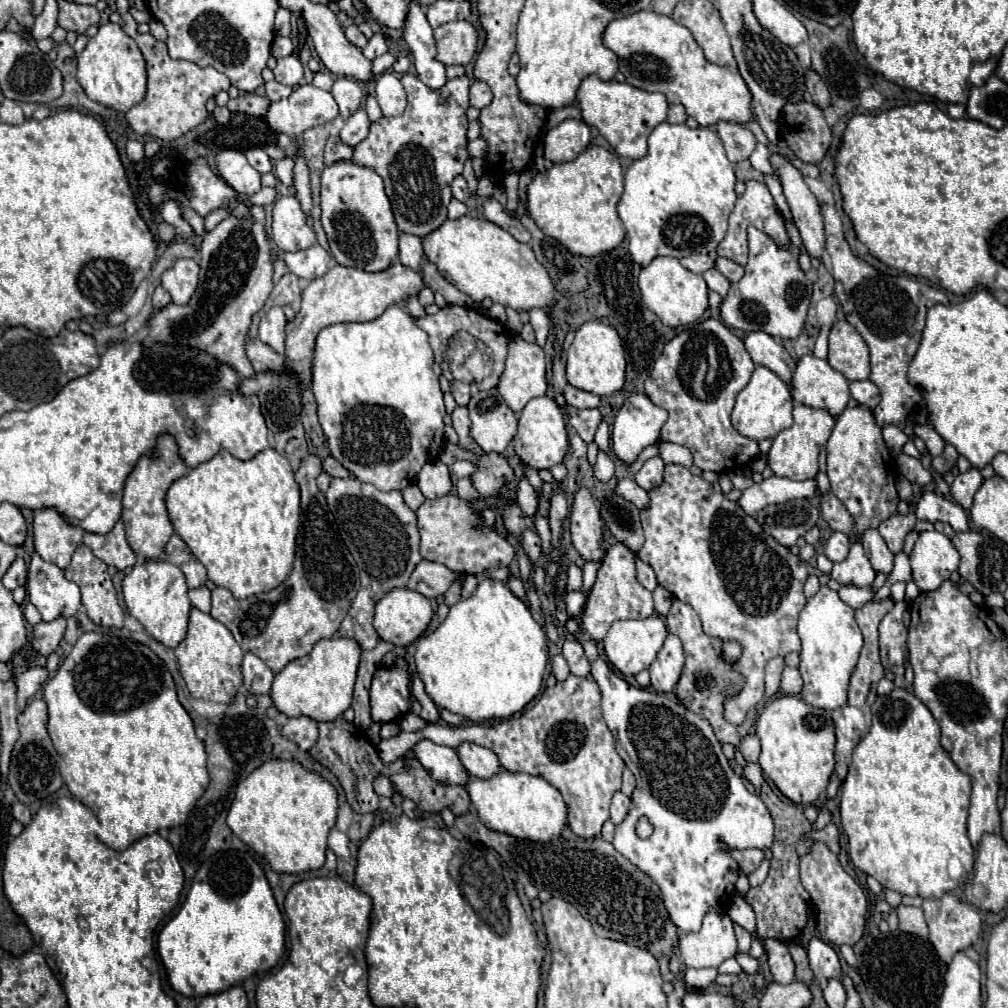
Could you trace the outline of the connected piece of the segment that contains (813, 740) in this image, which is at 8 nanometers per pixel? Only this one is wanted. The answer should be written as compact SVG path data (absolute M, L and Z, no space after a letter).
M777 696L771 702L767 702L767 706L761 710L761 714L757 716L757 736L761 740L761 756L759 756L759 764L761 770L767 778L773 780L773 784L795 804L813 804L819 798L819 792L827 788L829 776L835 768L835 730L833 730L833 720L831 714L827 710L821 708L813 708L809 706L803 698L799 696Z

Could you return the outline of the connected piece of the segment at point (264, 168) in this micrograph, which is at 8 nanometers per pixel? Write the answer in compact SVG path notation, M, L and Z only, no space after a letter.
M251 148L251 150L247 150L247 152L245 152L245 158L247 158L247 162L249 162L259 174L267 174L267 172L273 170L269 156L267 156L261 148Z

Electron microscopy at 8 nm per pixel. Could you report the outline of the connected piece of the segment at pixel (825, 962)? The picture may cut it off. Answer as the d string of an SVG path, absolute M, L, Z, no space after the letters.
M811 938L809 946L807 946L807 954L809 954L809 966L819 982L825 982L831 978L841 978L843 972L841 972L837 952L827 942L823 942L819 938Z

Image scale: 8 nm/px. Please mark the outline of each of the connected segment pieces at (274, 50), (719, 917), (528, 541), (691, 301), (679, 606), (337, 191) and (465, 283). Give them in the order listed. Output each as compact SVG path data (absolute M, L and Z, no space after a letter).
M277 36L277 38L273 40L273 46L271 46L271 56L283 58L283 56L289 56L289 54L293 54L291 38L281 38L281 36Z
M707 914L699 932L683 934L679 938L679 956L687 968L719 968L727 958L737 956L737 940L733 932L733 920L727 914Z
M525 528L523 538L521 538L521 546L523 546L527 558L531 560L531 564L535 564L541 554L541 538L531 528Z
M659 256L655 258L649 266L645 266L639 274L639 288L641 288L641 296L643 302L647 304L649 310L653 310L659 320L665 326L671 328L679 328L679 326L687 326L695 320L699 320L703 316L703 312L707 310L707 284L699 274L693 274L691 270L683 268L683 264L677 258L667 258L667 256Z
M673 600L673 606L667 614L667 628L671 634L679 636L683 642L683 650L685 650L685 668L681 672L681 678L675 686L677 698L681 698L681 704L689 710L693 710L695 714L699 714L701 718L709 720L709 724L715 730L715 736L725 744L733 744L737 746L739 738L743 738L745 734L751 732L753 728L753 718L755 714L761 710L763 700L747 714L747 718L743 720L743 724L735 726L735 724L727 724L725 716L723 716L723 704L727 698L737 696L743 688L743 676L739 676L739 672L733 668L733 660L725 660L721 658L723 654L723 640L719 638L711 638L703 632L699 616L695 614L695 610L681 602L681 600Z
M341 160L321 172L321 224L333 258L341 266L379 272L397 260L397 228L383 178L367 166Z
M461 216L445 220L435 232L423 238L423 252L443 278L469 294L475 302L491 298L493 302L515 310L547 308L553 304L553 282L547 270L537 262L531 246L517 242L509 232L485 218Z

